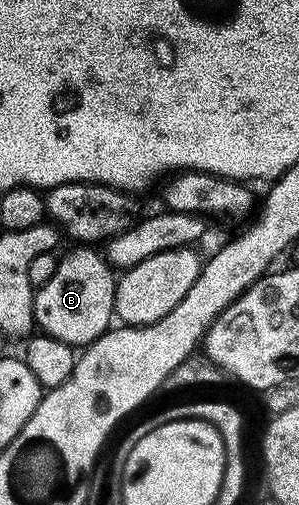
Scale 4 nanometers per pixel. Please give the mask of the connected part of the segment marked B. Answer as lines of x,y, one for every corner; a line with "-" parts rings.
73,246
66,256
62,255
48,282
33,294
33,322
44,335
69,345
74,350
84,349
94,344
104,332
108,332
115,320
115,290
118,277
115,269
105,258
104,251
93,246

